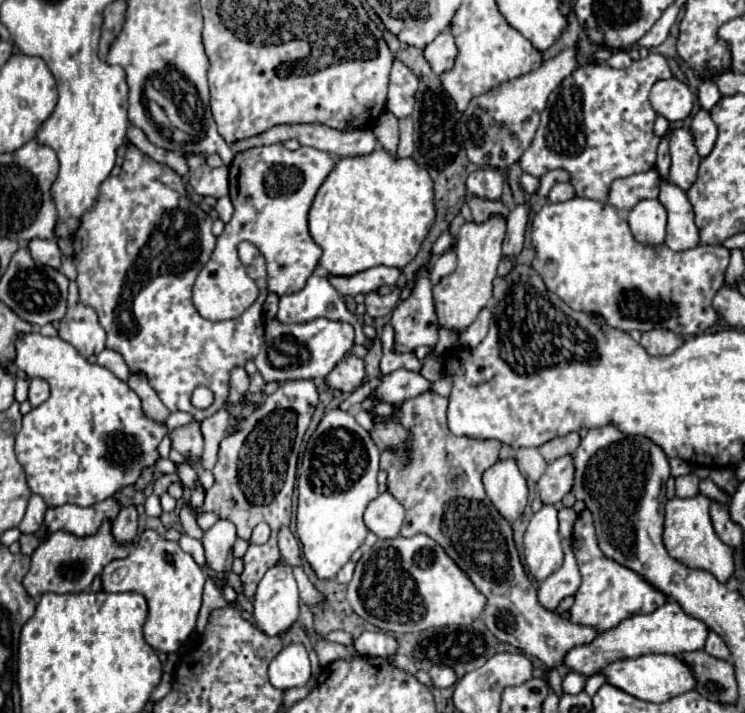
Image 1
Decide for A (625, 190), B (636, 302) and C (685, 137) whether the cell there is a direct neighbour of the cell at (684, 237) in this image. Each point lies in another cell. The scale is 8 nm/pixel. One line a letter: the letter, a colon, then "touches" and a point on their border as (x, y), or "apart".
A: touches (659, 189)
B: touches (680, 250)
C: touches (677, 186)

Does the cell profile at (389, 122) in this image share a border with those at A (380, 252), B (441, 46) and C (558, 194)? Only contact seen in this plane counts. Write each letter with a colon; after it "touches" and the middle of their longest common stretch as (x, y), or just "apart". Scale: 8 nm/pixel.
A: touches (388, 153)
B: apart
C: apart

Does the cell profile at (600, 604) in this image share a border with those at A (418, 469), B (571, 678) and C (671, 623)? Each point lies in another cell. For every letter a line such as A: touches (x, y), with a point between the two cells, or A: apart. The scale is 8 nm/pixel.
A: touches (585, 624)
B: apart
C: touches (633, 616)

